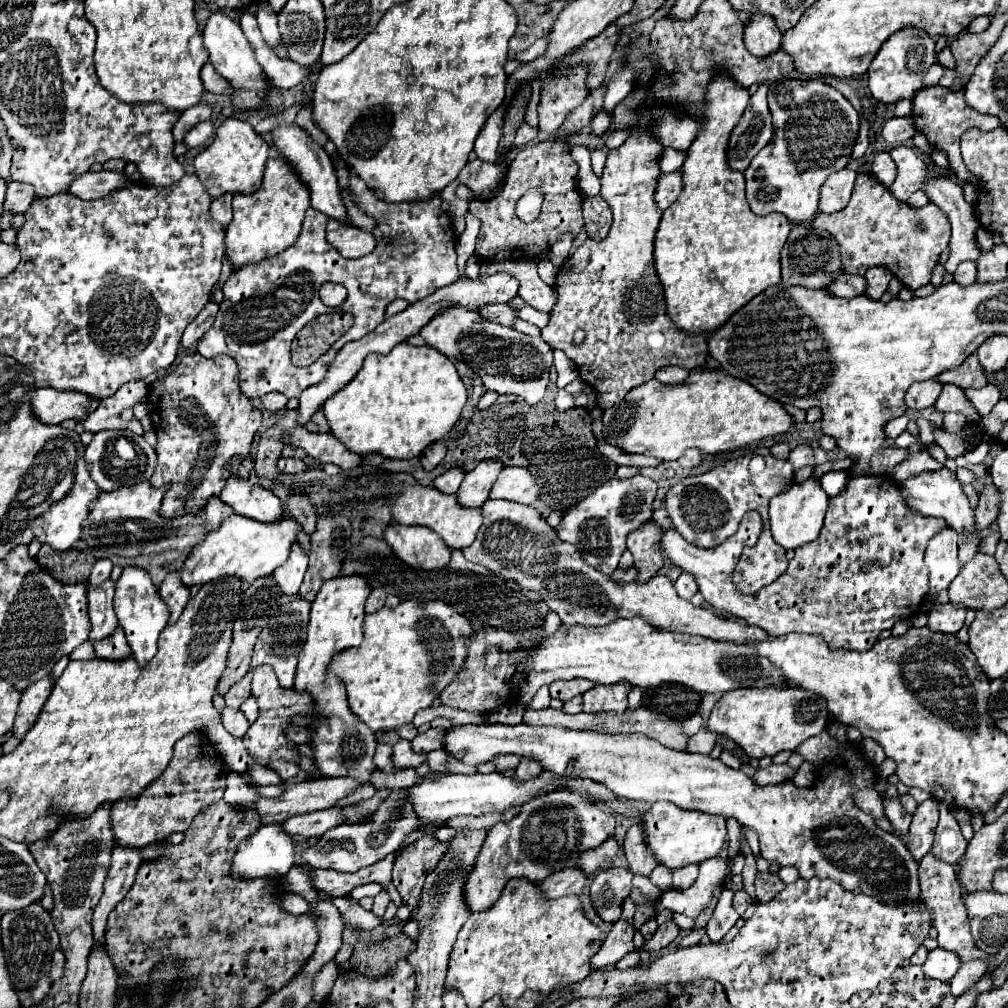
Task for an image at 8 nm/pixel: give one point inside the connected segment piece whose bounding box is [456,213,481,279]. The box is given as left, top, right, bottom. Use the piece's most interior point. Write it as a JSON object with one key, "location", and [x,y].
{"location":[465,245]}

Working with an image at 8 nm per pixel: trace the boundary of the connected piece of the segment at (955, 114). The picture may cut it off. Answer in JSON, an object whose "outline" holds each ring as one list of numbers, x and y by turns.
{"outline":[[935,85,935,87,923,87,913,97,913,123,915,123,915,129,927,137,927,141,929,141,929,145,933,149,943,151,947,155,953,173,959,175,961,181,967,181,967,183,971,183,977,189,981,187,981,183,977,181,977,177,965,167,965,163,961,159,959,137,969,127,979,127,983,131,991,131,991,129,999,127,999,119,995,119,995,115,985,115,985,113,979,113,979,111,967,107,963,89,961,91,951,91,949,87]]}

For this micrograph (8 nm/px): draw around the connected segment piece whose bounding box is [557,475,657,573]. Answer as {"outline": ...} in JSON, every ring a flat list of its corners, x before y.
{"outline":[[633,475,629,479,613,477,565,513,563,521,557,525,559,539,581,545,579,551,585,563,603,573,613,573,619,565,621,553,625,551,625,537,639,529,647,519,651,519,651,503,655,499,655,491,655,481,643,475]]}

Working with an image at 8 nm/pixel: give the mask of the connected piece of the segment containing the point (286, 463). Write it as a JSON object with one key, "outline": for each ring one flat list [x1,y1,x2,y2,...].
{"outline":[[281,457,277,467,279,467,281,473,299,473,299,471,307,469,305,461,303,459,295,459,295,457]]}

